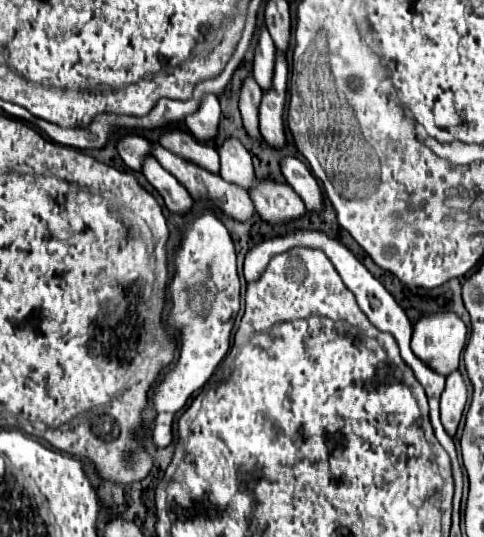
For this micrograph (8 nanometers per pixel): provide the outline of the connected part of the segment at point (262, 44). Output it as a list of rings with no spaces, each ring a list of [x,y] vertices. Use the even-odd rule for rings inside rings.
[[[262,25],[258,45],[254,49],[254,69],[252,69],[252,75],[262,89],[270,87],[270,79],[274,71],[274,53],[276,53],[276,47],[270,39],[268,29]]]

